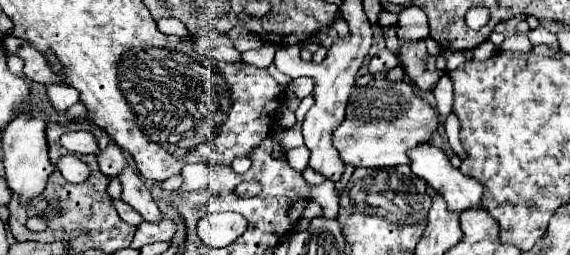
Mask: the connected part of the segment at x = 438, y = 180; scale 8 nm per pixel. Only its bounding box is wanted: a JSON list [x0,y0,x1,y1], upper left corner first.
[409,144,485,212]

